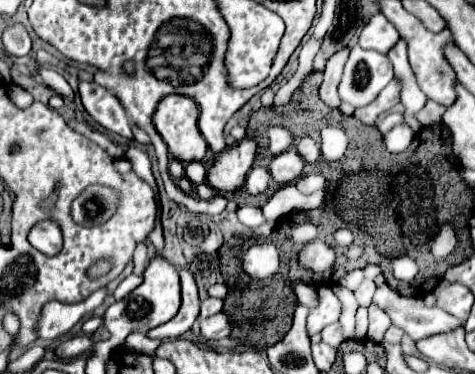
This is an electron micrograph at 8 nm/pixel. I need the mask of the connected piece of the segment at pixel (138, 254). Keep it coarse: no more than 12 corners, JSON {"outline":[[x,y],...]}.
{"outline":[[145,243],[135,249],[133,273],[143,275],[147,267]]}

